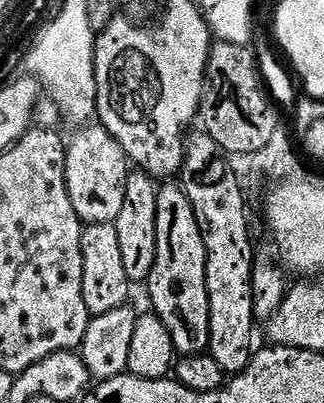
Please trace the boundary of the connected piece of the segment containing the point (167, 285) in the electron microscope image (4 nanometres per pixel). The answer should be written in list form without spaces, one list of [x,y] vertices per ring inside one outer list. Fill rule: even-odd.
[[[167,181],[164,187],[158,188],[155,196],[157,205],[157,241],[155,242],[155,263],[151,267],[151,274],[145,280],[147,291],[151,294],[154,314],[165,325],[171,334],[171,340],[176,352],[180,356],[190,357],[208,350],[208,344],[213,338],[212,316],[209,314],[209,294],[207,295],[207,261],[206,249],[203,244],[203,234],[199,230],[199,222],[191,208],[193,199],[189,197],[177,184]]]

